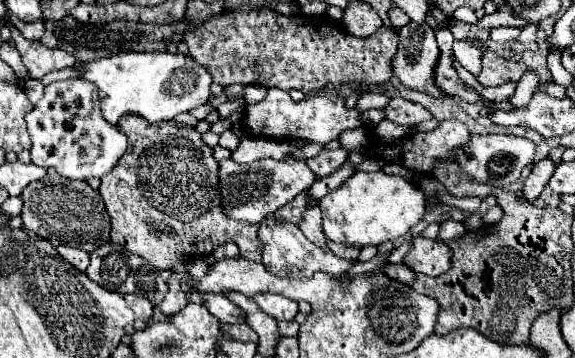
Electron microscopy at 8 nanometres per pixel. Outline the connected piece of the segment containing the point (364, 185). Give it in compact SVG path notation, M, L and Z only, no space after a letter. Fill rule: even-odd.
M356 172L340 188L326 194L318 206L322 210L322 230L328 240L332 240L336 244L364 248L370 244L380 246L382 242L388 242L388 240L394 242L394 240L402 238L406 232L410 232L424 216L426 198L420 188L416 188L402 176L388 176L384 172Z

